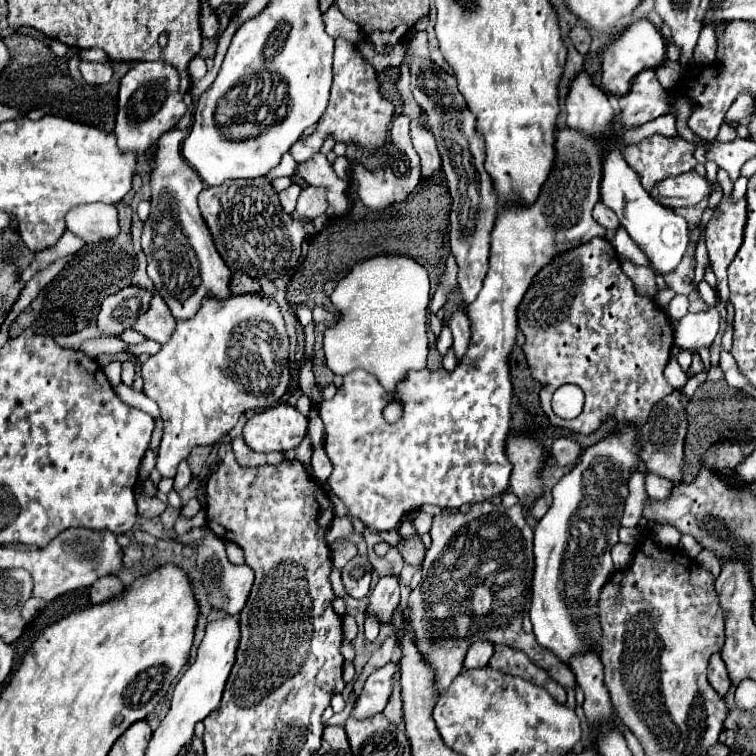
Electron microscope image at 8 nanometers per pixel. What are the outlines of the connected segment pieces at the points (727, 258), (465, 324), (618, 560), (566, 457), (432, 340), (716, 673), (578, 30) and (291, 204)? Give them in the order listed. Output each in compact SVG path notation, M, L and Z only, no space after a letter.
M725 199L719 207L719 215L711 219L705 229L711 269L717 275L717 293L729 293L727 267L743 243L745 215L745 199L741 199L739 203L731 203L731 199Z
M457 309L457 311L451 313L451 317L447 321L447 327L453 333L455 355L457 355L457 359L461 359L465 349L467 349L467 345L469 345L469 319L461 309Z
M617 543L613 547L613 563L615 563L615 569L627 569L627 565L631 565L631 557L633 557L633 547L631 545L623 545L623 543Z
M557 439L553 445L551 445L551 453L555 457L555 463L557 465L575 465L581 457L581 445L573 439Z
M429 332L429 354L427 358L427 368L430 371L436 371L442 368L442 356L436 349L436 337L433 336L432 332Z
M719 653L711 655L711 661L709 661L709 669L707 669L707 677L709 677L709 683L711 687L723 697L729 689L729 677L727 677L727 669L723 665L723 659L719 657Z
M575 25L575 27L571 29L571 33L569 33L569 39L571 39L571 43L575 45L575 49L577 49L581 55L585 55L585 53L589 51L591 33L589 33L583 25Z
M295 183L289 189L285 189L285 191L279 193L279 201L281 201L285 213L293 213L295 211L295 203L297 203L299 193L301 193L301 187L295 185Z

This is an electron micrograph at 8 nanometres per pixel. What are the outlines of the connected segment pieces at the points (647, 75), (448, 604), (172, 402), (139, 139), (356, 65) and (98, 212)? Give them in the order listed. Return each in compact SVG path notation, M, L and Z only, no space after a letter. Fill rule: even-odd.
M643 71L635 77L631 91L619 99L621 127L637 127L659 115L671 113L671 97L659 85L655 71Z
M481 501L479 505L473 505L467 515L463 513L437 515L433 519L431 539L433 543L427 549L425 561L421 565L423 579L411 591L405 615L407 621L411 621L411 629L415 629L415 643L419 645L419 653L423 653L427 665L435 669L437 693L443 693L451 685L451 681L463 671L467 649L477 639L487 639L493 643L519 649L537 667L545 669L559 685L563 685L565 689L577 689L573 671L567 665L561 665L561 661L553 653L537 645L533 633L525 633L521 627L521 621L527 615L527 609L531 605L531 579L533 579L533 527L527 523L523 507L519 503L513 507L503 507L503 505L493 505L491 501ZM495 607L505 607L505 611L509 609L509 617L507 617L509 623L495 625Z
M231 295L225 301L203 301L199 313L191 321L177 321L173 337L157 355L143 363L143 381L143 393L155 399L165 423L155 467L163 477L175 477L177 465L189 457L193 447L215 445L235 427L241 413L271 407L285 395L289 383L289 337L277 303L259 295ZM237 363L243 363L243 375Z
M161 61L133 63L131 69L121 77L115 139L123 153L145 155L153 143L169 129L173 129L185 115L187 105L183 95L189 91L191 79L187 73L177 73L175 67Z
M335 39L335 59L333 59L333 87L331 87L331 99L321 115L317 129L307 139L299 139L291 149L291 157L297 163L305 163L313 153L317 153L323 145L323 139L327 135L333 135L335 139L343 141L357 141L365 151L379 149L389 139L389 125L393 115L393 103L381 97L379 83L375 77L375 69L359 55L357 47L345 39Z
M107 203L79 205L67 213L65 221L67 229L85 243L99 243L119 235L117 209Z

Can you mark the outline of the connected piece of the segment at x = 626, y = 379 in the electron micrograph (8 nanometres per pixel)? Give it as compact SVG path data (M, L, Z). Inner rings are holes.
M597 237L577 249L561 253L551 265L539 271L523 303L519 305L519 329L527 339L523 351L529 371L533 379L543 385L539 393L543 411L557 427L587 435L593 433L609 413L613 413L619 423L643 425L651 413L651 407L673 391L673 387L663 377L663 369L669 363L669 349L673 345L669 317L659 309L657 303L635 293L633 281L623 273L617 251L607 239ZM565 383L573 383L585 393L585 407L581 415L569 421L559 419L551 409L553 393Z

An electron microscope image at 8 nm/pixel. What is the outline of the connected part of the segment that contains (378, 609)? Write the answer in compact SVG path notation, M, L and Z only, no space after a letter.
M385 575L375 585L367 609L379 617L379 623L391 621L395 607L399 605L399 577Z

